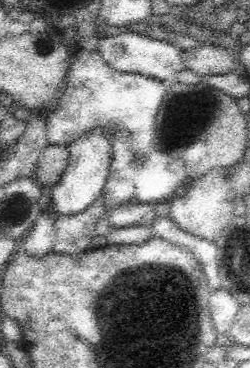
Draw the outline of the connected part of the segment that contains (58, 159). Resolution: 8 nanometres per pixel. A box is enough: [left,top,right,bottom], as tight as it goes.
[31,144,69,191]

